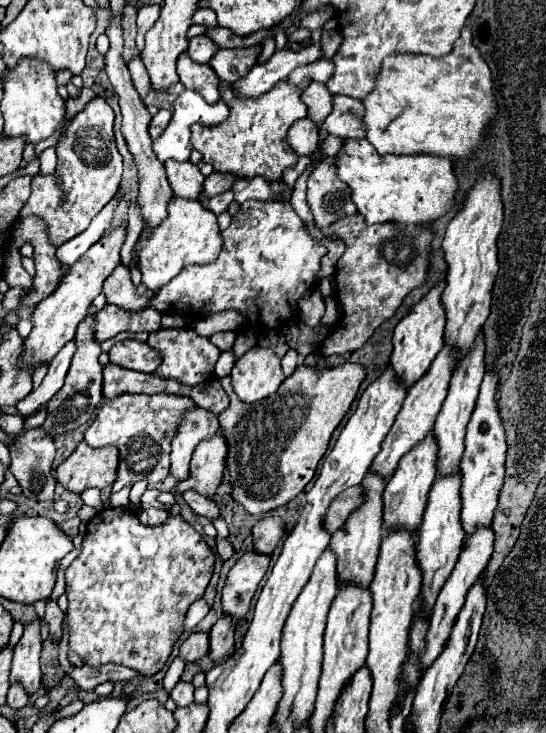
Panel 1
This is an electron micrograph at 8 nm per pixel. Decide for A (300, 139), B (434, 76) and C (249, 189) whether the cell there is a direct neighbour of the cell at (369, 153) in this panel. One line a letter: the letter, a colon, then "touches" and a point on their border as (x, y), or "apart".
A: apart
B: touches (403, 153)
C: apart

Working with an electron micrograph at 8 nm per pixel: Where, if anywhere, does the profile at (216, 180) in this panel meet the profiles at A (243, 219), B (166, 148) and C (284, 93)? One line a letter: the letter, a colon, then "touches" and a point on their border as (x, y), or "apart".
A: apart
B: apart
C: touches (226, 172)

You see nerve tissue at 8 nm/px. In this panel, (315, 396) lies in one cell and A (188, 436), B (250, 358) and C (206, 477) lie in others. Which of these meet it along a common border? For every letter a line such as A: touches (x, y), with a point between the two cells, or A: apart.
A: touches (218, 422)
B: touches (261, 399)
C: touches (225, 453)

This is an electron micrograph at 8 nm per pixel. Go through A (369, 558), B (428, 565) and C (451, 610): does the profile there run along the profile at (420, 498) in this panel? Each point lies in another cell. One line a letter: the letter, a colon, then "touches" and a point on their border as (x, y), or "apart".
A: touches (383, 505)
B: touches (426, 502)
C: apart

